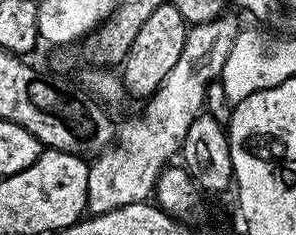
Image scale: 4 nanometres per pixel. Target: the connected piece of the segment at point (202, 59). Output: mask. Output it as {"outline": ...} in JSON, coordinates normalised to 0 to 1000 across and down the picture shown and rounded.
{"outline":[[[770,68],[730,77],[699,102],[672,102],[628,140],[605,260],[591,268],[591,289],[578,289],[578,306],[564,306],[564,340],[551,340],[544,370],[486,438],[490,489],[480,502],[449,502],[412,536],[405,523],[389,570],[389,617],[338,643],[324,660],[328,677],[301,689],[294,894],[304,915],[358,911],[429,868],[493,855],[527,813],[530,753],[601,668],[618,596],[632,579],[632,545],[645,545],[652,515],[693,468],[693,391],[706,357],[743,336],[747,294],[753,272],[767,272],[767,238],[780,238],[780,204],[804,140],[807,106],[801,111],[794,81]]]}

